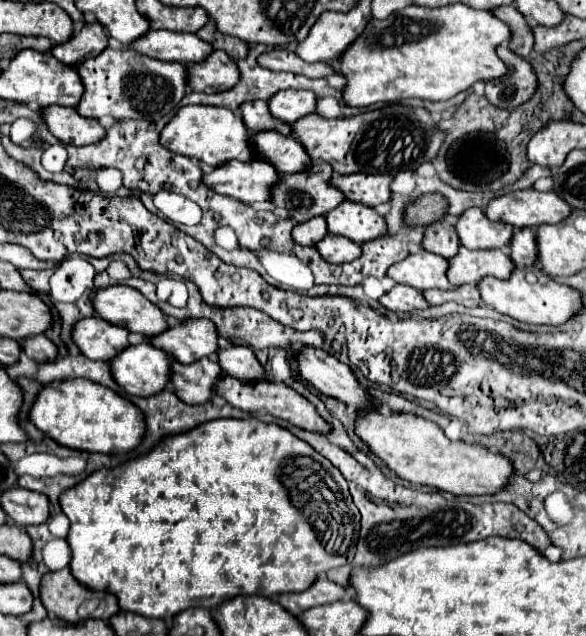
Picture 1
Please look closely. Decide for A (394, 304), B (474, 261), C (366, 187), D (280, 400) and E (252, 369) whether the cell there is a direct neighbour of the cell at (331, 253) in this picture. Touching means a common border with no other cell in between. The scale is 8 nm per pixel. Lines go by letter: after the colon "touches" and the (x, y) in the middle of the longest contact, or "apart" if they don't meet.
A: apart
B: apart
C: apart
D: apart
E: apart

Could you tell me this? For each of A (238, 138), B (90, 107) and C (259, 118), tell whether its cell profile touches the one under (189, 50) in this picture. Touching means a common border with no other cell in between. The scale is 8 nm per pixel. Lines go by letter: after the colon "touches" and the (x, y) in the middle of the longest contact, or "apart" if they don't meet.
A: apart
B: touches (156, 58)
C: apart

